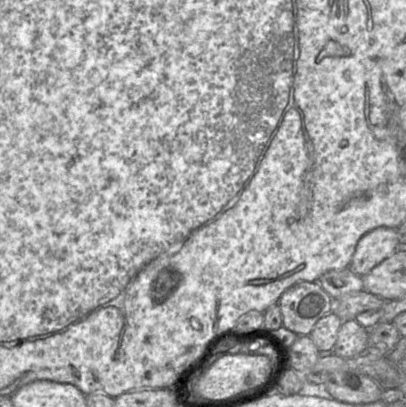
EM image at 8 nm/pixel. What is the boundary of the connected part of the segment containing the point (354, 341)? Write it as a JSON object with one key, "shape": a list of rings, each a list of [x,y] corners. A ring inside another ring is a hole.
{"shape":[[[356,320],[343,321],[332,353],[352,359],[367,351],[369,330]]]}

